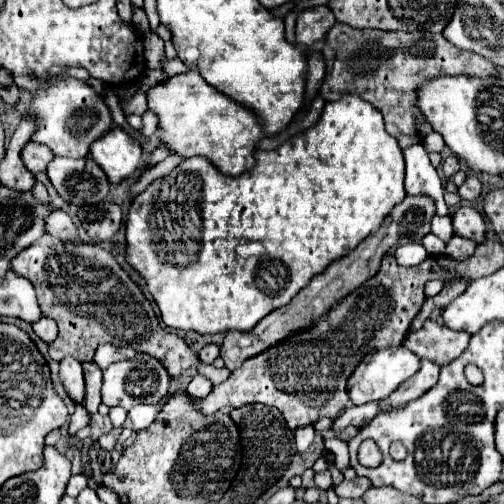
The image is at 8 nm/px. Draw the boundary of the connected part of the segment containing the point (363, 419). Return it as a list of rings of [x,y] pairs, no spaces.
[[[371,402],[371,404],[365,404],[365,406],[349,406],[345,408],[339,418],[335,418],[333,422],[333,430],[339,432],[341,428],[347,428],[347,426],[365,426],[369,420],[373,420],[377,416],[379,408],[377,408],[377,402]]]

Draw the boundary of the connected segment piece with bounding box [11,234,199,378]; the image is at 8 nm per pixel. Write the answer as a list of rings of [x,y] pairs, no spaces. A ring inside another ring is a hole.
[[[45,234],[37,244],[25,248],[21,256],[15,256],[11,268],[33,284],[41,312],[59,326],[59,336],[49,346],[49,356],[55,362],[65,356],[73,356],[79,362],[93,360],[97,346],[105,342],[131,346],[137,352],[155,356],[173,378],[199,362],[183,338],[159,326],[141,288],[127,276],[111,252],[83,240],[63,242]]]

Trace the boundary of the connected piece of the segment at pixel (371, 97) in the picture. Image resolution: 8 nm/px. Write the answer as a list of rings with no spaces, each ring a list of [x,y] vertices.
[[[335,24],[329,34],[325,36],[325,48],[321,52],[323,60],[325,60],[325,78],[323,84],[319,86],[319,94],[323,96],[323,100],[331,102],[331,100],[339,100],[343,94],[357,94],[361,96],[365,102],[373,104],[385,118],[385,128],[391,136],[395,136],[395,140],[399,142],[399,146],[405,150],[413,144],[421,144],[423,138],[433,132],[433,128],[429,126],[429,122],[425,122],[423,114],[419,112],[419,108],[415,106],[415,94],[417,88],[437,76],[455,76],[455,74],[465,74],[465,76],[497,76],[497,68],[483,56],[461,50],[453,44],[449,44],[449,40],[443,38],[443,34],[431,34],[431,32],[385,32],[385,30],[357,30],[357,28],[349,28],[347,24]]]

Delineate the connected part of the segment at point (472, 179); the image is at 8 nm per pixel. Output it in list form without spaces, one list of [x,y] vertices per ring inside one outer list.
[[[469,174],[467,180],[459,186],[459,196],[463,200],[475,200],[475,198],[479,198],[479,194],[481,194],[481,182],[477,176]]]

